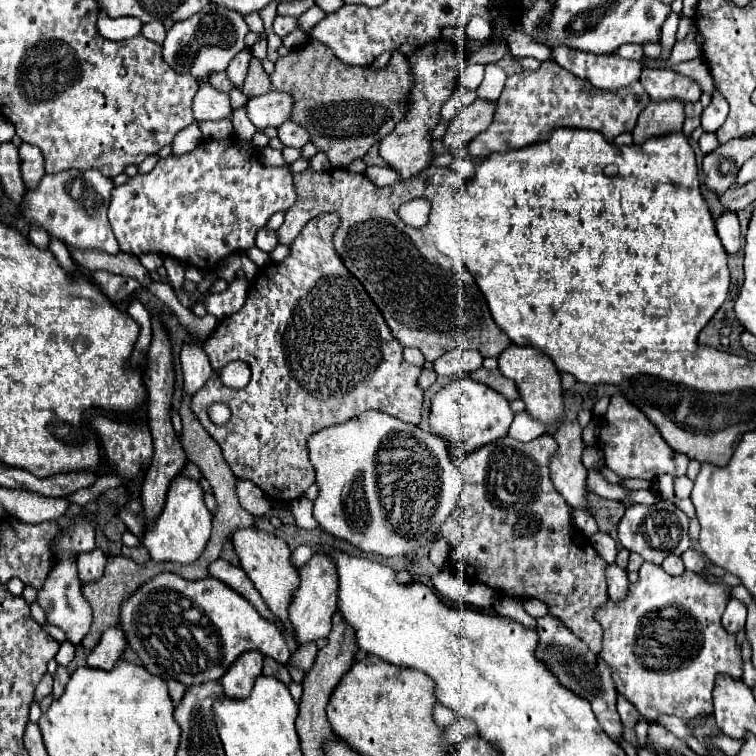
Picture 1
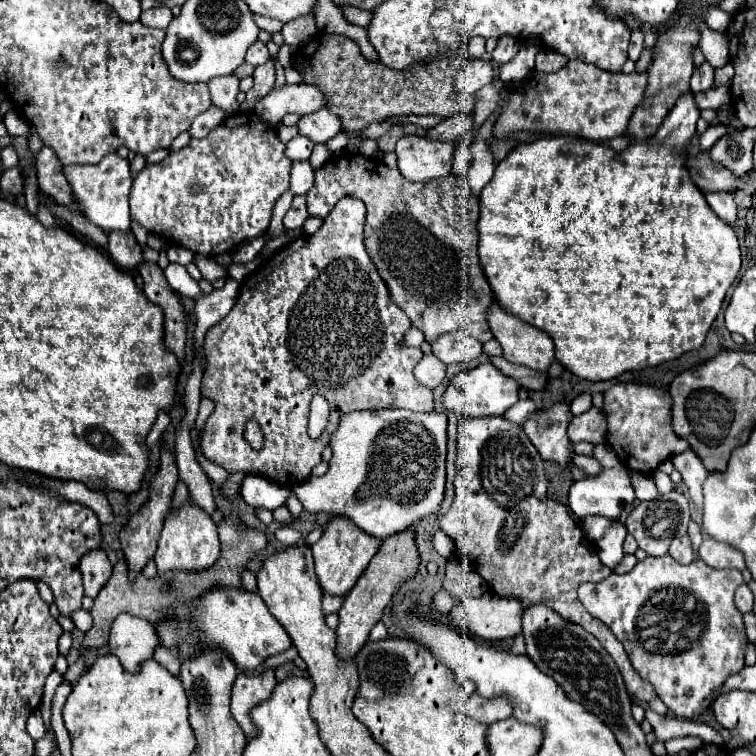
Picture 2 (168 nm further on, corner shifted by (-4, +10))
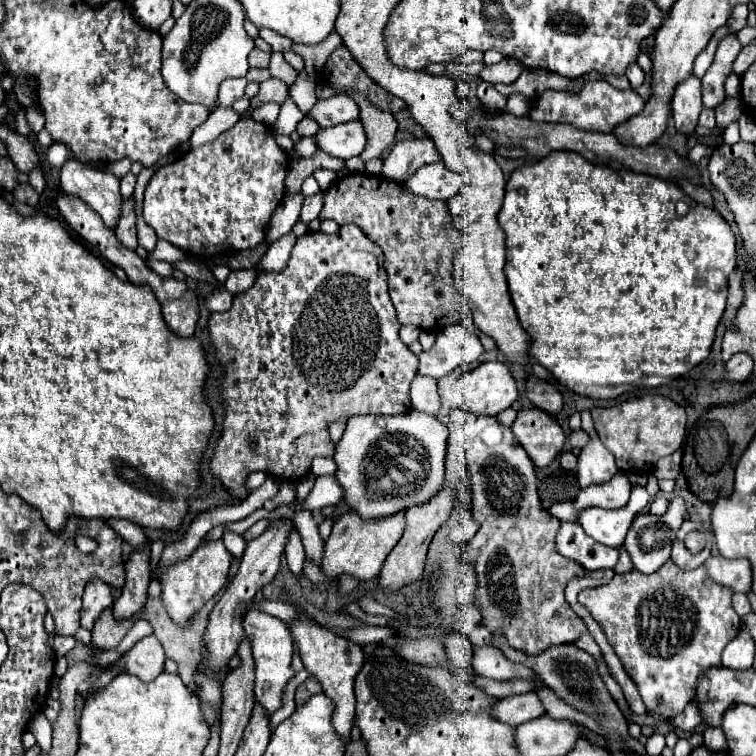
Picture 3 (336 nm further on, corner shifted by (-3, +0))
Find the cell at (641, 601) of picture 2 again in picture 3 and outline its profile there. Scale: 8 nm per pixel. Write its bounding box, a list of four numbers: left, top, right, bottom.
[579,560,741,718]

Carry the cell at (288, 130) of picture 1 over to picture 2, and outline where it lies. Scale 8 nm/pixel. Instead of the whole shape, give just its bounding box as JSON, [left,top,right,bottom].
[298,108,340,144]

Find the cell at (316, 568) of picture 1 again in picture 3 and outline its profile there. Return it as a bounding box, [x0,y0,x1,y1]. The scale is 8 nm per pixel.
[321,510,405,580]

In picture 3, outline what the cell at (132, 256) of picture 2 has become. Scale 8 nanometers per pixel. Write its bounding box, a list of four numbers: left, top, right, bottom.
[115,196,137,250]

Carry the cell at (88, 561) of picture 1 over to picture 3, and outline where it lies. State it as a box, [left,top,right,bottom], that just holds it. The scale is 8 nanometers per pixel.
[81,582,113,630]

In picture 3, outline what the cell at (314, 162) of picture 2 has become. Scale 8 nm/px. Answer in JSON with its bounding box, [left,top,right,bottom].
[293,138,317,158]

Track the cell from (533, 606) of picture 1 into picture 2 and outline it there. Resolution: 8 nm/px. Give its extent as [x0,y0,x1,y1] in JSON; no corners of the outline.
[448,590,522,640]

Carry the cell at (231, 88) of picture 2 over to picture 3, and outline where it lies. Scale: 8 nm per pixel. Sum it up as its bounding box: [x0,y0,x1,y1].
[219,78,247,106]

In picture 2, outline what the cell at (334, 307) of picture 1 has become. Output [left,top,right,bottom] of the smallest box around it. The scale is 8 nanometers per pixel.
[200,198,434,488]

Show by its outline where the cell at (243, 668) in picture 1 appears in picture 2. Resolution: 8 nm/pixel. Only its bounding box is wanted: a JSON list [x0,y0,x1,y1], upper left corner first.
[232,668,276,738]

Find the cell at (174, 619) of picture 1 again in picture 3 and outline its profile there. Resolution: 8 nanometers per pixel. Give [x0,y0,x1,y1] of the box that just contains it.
[243,610,295,714]

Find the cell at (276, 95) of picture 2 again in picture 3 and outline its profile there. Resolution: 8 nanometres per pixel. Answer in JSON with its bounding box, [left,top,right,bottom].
[309,94,359,128]

